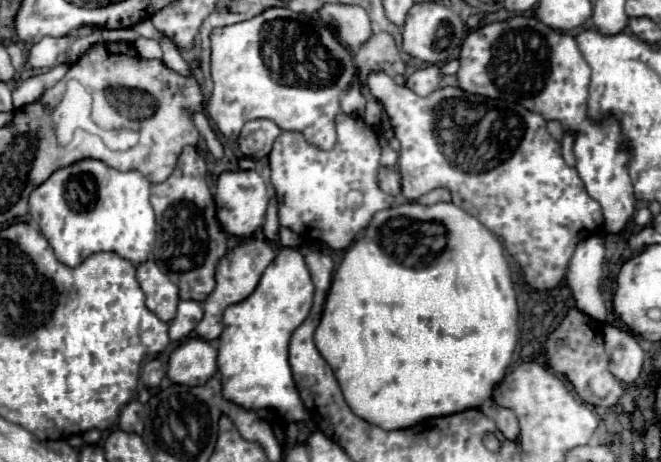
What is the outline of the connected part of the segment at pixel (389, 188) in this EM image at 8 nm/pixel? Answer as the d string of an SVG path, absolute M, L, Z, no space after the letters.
M380 166L378 174L376 174L376 180L378 180L378 186L386 194L396 196L400 192L400 176L398 176L398 170L394 166Z

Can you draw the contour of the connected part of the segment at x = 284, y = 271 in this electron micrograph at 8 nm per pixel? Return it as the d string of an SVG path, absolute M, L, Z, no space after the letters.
M282 248L272 266L268 266L260 278L258 288L244 302L232 304L224 312L224 332L218 338L218 372L226 400L244 410L276 408L286 420L302 420L315 431L316 427L296 390L288 362L290 336L308 316L312 296L314 284L302 254L294 248Z

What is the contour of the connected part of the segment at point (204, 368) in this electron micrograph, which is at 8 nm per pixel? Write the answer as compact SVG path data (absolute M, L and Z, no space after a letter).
M190 338L182 342L168 360L166 376L174 384L202 386L216 372L216 348L202 340Z

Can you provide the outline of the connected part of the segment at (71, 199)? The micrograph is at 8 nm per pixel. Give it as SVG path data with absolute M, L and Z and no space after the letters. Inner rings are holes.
M90 158L56 170L44 184L32 190L30 216L50 242L56 258L70 268L80 266L84 258L96 252L116 252L124 260L130 260L134 266L140 266L146 262L156 238L154 206L150 204L150 182L140 172L120 172L100 160Z

